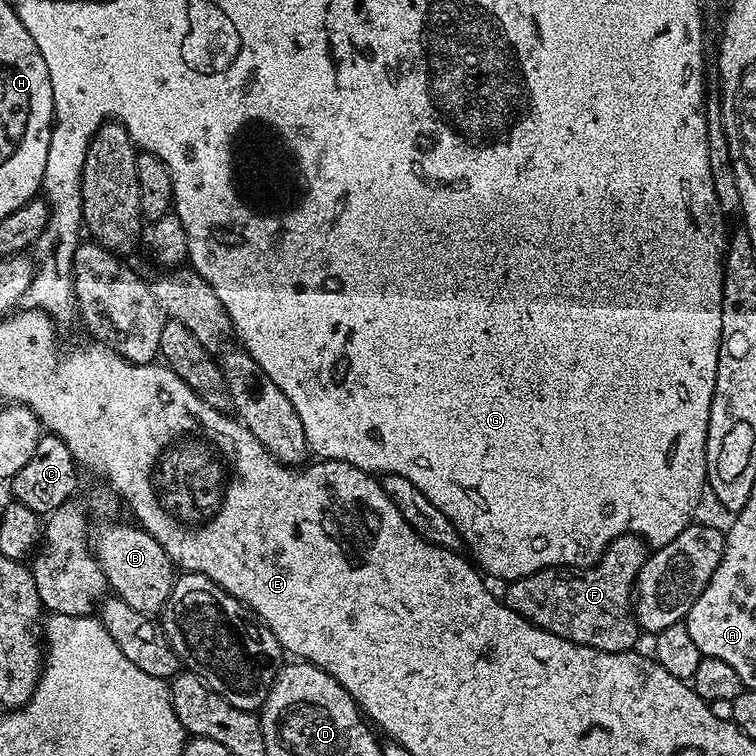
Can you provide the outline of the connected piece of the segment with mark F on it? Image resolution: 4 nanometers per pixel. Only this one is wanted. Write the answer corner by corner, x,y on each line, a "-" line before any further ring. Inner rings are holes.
619,536
604,551
598,563
590,568
543,568
520,580
511,581
502,592
502,599
522,618
526,618
536,628
544,628
558,638
566,638
575,644
590,646
599,652
626,652
637,647
636,639
642,636
642,629
634,616
634,589
642,566
648,560
650,548
643,539
634,536

